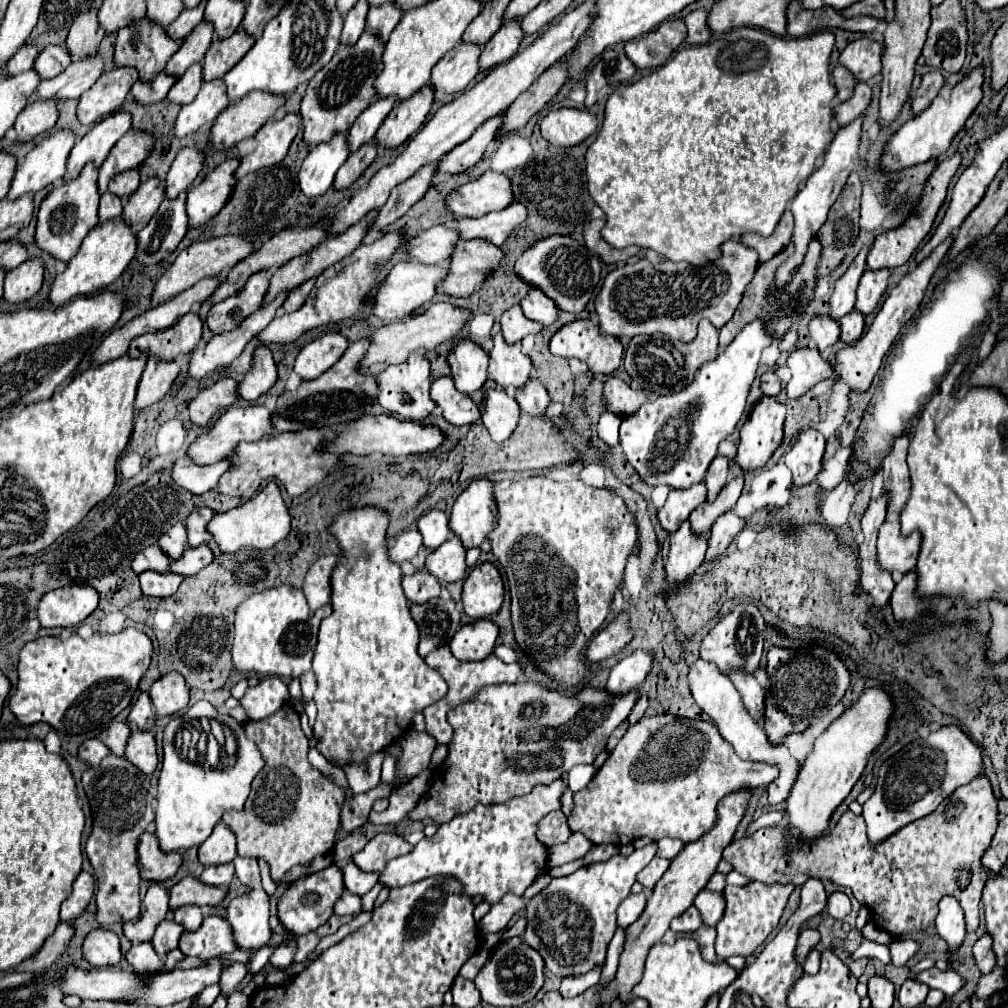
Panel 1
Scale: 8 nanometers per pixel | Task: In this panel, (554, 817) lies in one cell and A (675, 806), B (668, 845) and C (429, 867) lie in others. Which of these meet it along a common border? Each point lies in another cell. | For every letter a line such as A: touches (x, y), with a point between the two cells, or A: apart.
A: touches (568, 825)
B: apart
C: touches (539, 821)

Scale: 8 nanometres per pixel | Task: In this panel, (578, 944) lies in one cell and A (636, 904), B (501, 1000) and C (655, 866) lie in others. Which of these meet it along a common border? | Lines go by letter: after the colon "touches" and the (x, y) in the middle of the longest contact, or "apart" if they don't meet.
A: touches (616, 910)
B: touches (535, 950)
C: touches (644, 867)

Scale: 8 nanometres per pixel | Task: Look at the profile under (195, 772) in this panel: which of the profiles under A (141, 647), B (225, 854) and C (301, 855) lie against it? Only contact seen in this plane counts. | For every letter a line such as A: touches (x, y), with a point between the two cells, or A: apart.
A: apart
B: touches (209, 834)
C: touches (256, 773)

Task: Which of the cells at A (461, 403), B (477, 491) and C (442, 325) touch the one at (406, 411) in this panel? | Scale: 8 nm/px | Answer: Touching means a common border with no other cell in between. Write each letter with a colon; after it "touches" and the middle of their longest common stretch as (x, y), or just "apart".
A: touches (430, 395)
B: apart
C: touches (400, 362)

